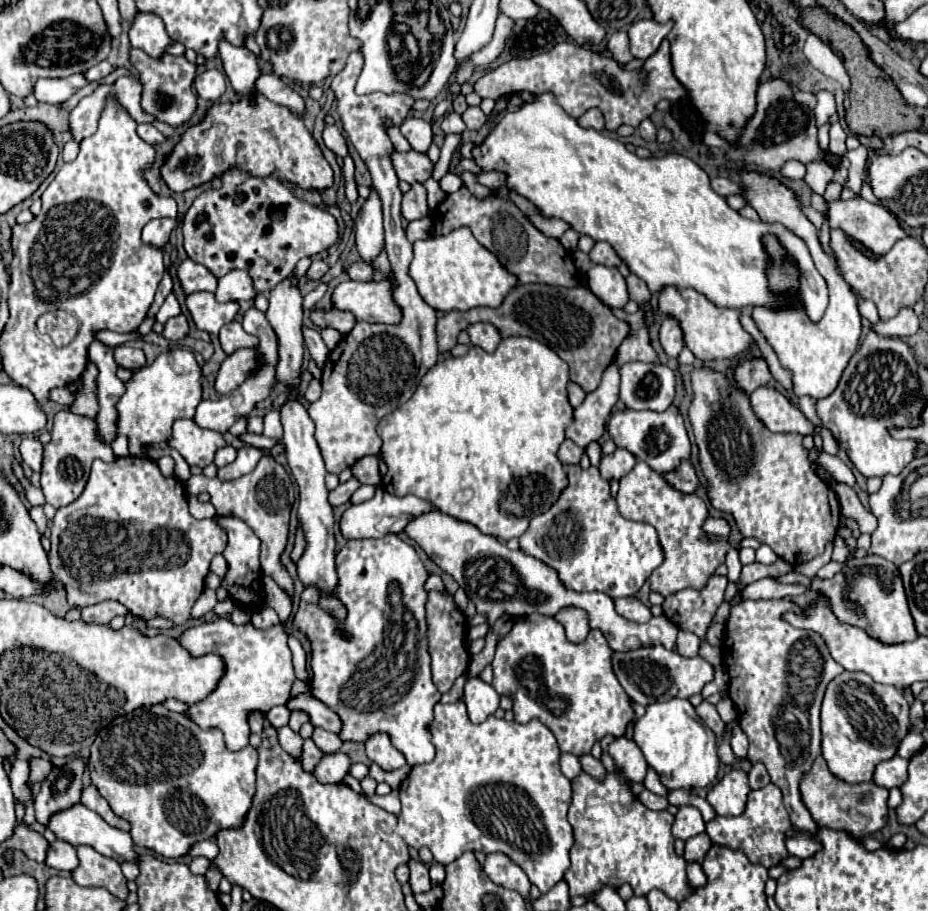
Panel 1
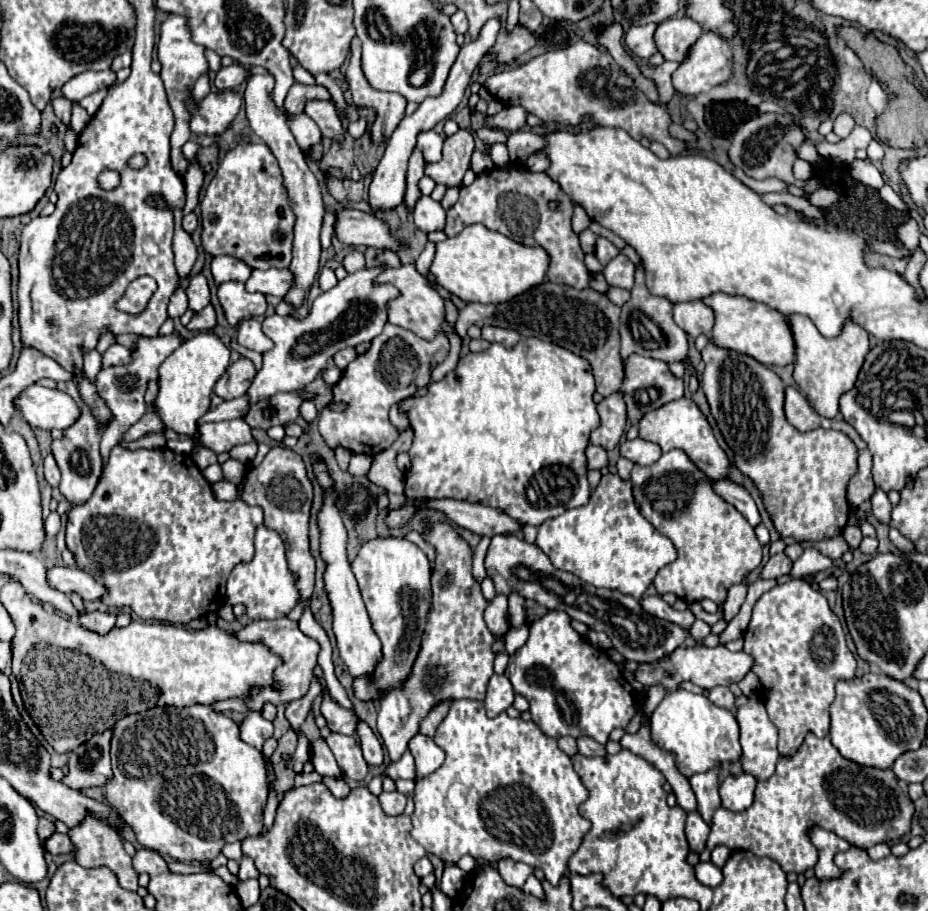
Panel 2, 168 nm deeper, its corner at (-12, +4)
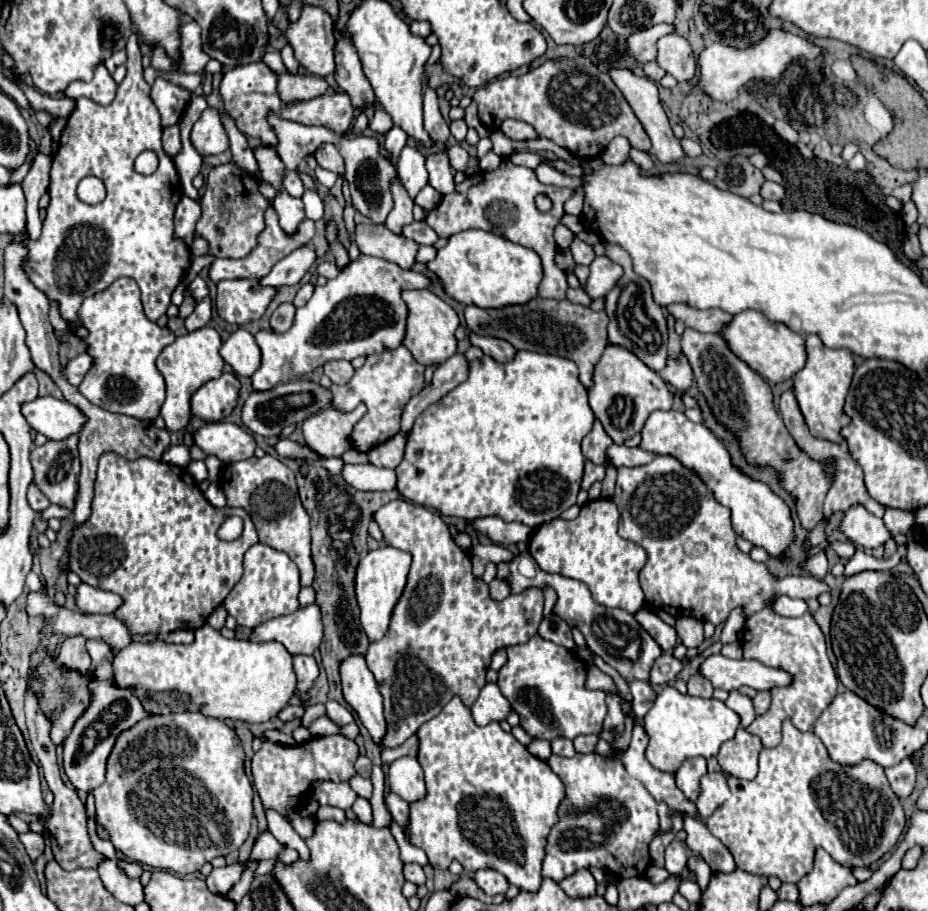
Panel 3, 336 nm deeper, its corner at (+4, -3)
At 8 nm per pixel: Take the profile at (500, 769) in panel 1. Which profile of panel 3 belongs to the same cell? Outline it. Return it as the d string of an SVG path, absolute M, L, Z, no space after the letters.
M452 697L450 703L430 721L426 721L424 725L420 725L418 729L418 739L420 739L420 751L418 751L418 761L424 769L424 775L426 775L426 787L428 787L428 795L424 795L424 799L418 799L416 803L410 803L410 815L408 815L408 831L404 831L406 835L406 841L414 847L420 847L424 849L424 853L428 855L428 861L434 869L448 869L448 865L458 859L466 871L470 873L476 873L478 869L494 869L502 875L508 877L508 881L512 885L518 885L522 891L538 891L540 887L540 881L542 881L542 875L540 875L540 869L542 869L542 861L544 861L544 843L546 843L546 837L548 837L548 831L560 821L558 817L558 807L560 803L564 801L564 783L558 779L558 775L548 767L546 761L534 757L528 753L528 749L514 739L512 733L506 733L498 723L488 723L484 727L476 725L472 715L470 715L470 709L458 699L458 697Z

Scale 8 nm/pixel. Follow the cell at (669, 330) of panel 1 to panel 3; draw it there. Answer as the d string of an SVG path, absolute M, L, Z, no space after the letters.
M682 303L668 305L666 309L676 321L682 321L686 327L692 327L694 331L700 331L700 333L716 333L724 327L724 323L728 323L732 319L730 313L724 313L720 309L700 311L700 309L682 305Z

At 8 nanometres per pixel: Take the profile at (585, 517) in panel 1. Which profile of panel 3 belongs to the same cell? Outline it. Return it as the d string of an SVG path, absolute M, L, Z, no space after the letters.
M600 497L588 501L576 519L554 519L536 527L532 531L528 551L542 571L560 573L582 581L600 605L620 607L628 613L636 613L644 605L644 593L640 589L638 575L648 555L638 543L618 535L618 517L620 515L612 499Z

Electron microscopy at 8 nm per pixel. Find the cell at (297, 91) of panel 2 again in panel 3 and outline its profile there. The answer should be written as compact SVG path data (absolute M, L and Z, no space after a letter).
M284 73L278 79L278 95L282 103L298 103L314 99L316 95L324 95L328 83L322 77L314 75L290 75Z

